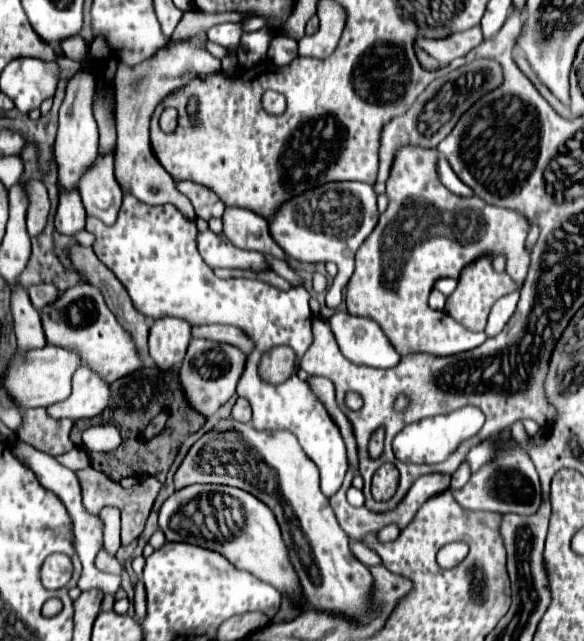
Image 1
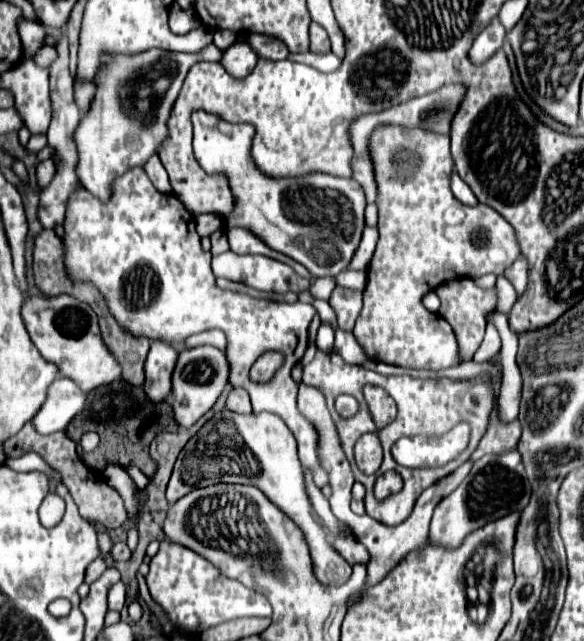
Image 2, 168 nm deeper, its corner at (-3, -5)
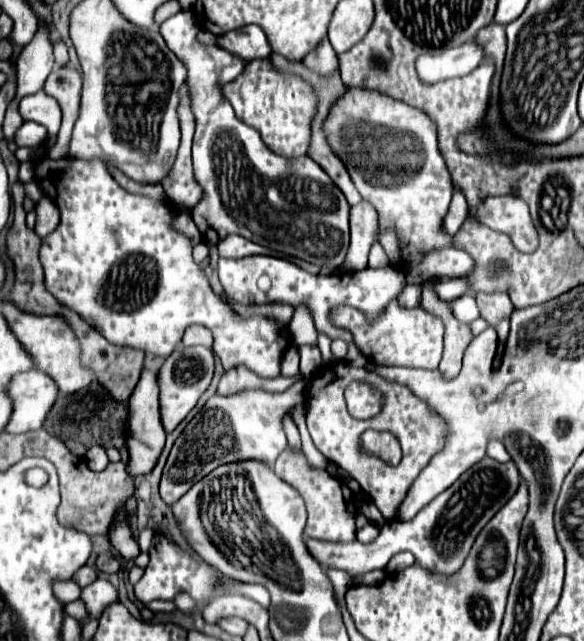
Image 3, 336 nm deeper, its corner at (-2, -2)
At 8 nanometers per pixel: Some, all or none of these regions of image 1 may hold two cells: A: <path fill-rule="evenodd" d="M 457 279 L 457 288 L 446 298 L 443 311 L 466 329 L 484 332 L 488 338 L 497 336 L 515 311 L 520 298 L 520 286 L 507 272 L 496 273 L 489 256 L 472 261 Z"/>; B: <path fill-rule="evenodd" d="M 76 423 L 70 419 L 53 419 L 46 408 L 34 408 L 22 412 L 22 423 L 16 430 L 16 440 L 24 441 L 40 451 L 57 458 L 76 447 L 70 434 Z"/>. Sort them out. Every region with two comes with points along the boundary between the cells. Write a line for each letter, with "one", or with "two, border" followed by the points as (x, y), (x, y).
A: two, border (518, 291), (501, 296), (492, 305), (488, 312), (484, 331)
B: one

